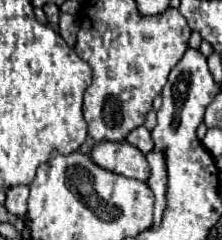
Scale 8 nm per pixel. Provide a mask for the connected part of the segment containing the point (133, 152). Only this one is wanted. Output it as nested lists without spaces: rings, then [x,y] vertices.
[[[127,140],[123,142],[101,142],[97,146],[93,146],[89,158],[115,174],[127,176],[127,178],[135,178],[135,180],[147,180],[149,176],[149,166],[145,156],[131,146]]]

